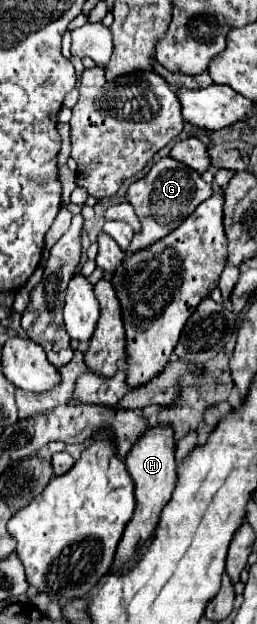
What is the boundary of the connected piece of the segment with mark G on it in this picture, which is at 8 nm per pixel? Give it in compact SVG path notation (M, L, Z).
M170 156L160 158L148 170L148 174L144 178L132 182L128 192L126 192L126 200L134 206L136 216L142 224L142 230L134 236L128 250L130 252L140 252L140 250L148 248L148 244L154 244L156 240L162 240L164 236L168 236L168 232L178 228L182 224L182 220L188 218L200 202L204 202L210 196L212 196L212 186L206 184L196 170L188 168L186 164L182 164L182 162L178 162Z

